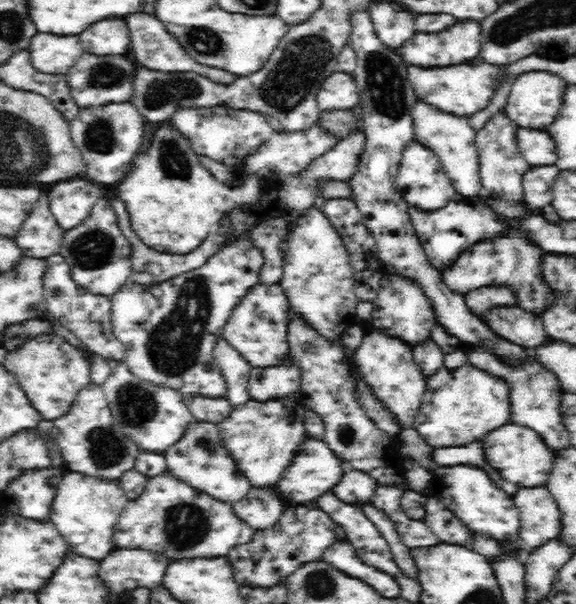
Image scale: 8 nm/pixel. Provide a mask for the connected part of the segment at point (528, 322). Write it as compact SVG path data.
M519 307L493 310L486 320L494 333L526 349L544 347L550 341L542 319L530 310Z

